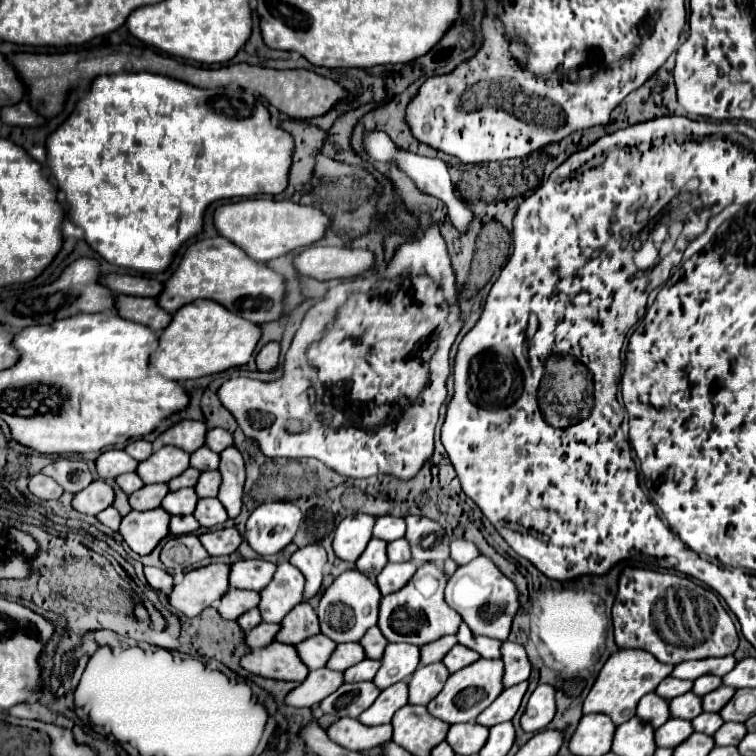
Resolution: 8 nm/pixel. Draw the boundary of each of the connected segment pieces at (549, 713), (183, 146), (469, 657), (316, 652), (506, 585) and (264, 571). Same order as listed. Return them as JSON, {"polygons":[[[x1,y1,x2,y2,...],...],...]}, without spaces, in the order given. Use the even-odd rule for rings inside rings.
{"polygons":[[[538,685,536,691,532,693,526,711,520,719,522,729,536,733,542,731,556,715,556,699,554,699,556,689,552,685]],[[140,71,96,77,70,119,48,137,46,149,48,167,66,195,72,223,84,229,84,241,112,265,162,273,172,265,178,249,202,233,204,211,214,201,286,191,294,139,272,123,270,111,254,93,238,87,200,89]],[[454,645,454,647,452,647,452,653,448,653,448,655,444,657,444,663,446,663,448,669,454,673,454,671,460,671,460,669,472,665,472,663,478,661,478,659,480,659,480,655,478,655,476,651,468,649,468,647,464,647,464,645]],[[314,635,296,645,300,659,308,665,308,669,322,669,328,663,328,657,334,653,336,643,324,635]],[[484,555,476,557,474,561,470,561,466,565,460,565,456,569,456,573,450,577,450,581,446,585,446,603,462,615,464,623,474,633,480,633,486,637,496,637,500,641,508,639,512,619,520,609,516,583,512,579,508,579,504,573,500,573,500,569,496,569,494,561]],[[264,559,238,561,232,565,230,585,236,589,260,591,272,581,274,571,276,571,276,565,270,561,264,561]]]}

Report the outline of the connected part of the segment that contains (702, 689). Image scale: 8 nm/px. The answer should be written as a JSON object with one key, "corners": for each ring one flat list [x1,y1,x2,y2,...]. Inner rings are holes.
{"corners":[[704,675,704,677,700,677,700,679,694,681,694,689,692,689,692,691,698,693,698,695,702,697,702,695,706,695,706,693,718,689,720,685,722,685,722,677,716,677,716,675]]}

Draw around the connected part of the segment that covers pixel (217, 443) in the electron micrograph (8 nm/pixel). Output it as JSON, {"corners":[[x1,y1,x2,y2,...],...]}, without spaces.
{"corners":[[212,429,206,433,206,445,216,453,222,453,222,449,228,449,228,445,234,445,234,437,226,429]]}

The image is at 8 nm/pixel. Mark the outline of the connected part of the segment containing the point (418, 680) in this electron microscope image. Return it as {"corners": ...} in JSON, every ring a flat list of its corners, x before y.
{"corners":[[432,663,432,665,420,665,416,673,410,677,410,703,412,705,428,705,436,693,444,687,444,681,448,679,450,671,444,663]]}

